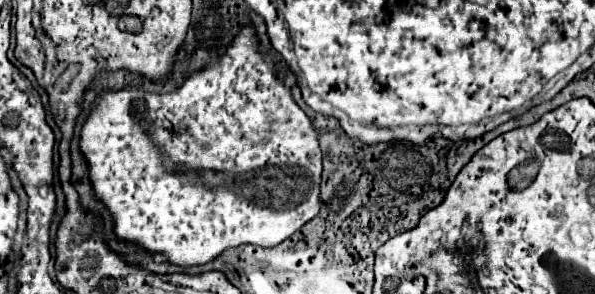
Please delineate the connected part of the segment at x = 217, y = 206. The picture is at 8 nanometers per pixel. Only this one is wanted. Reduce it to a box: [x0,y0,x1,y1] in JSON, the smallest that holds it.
[81,28,321,266]

